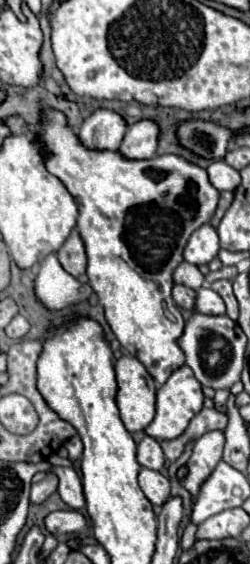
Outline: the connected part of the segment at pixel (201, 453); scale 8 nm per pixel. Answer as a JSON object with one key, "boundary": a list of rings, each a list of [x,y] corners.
{"boundary":[[[208,431],[204,433],[196,445],[194,445],[194,453],[188,461],[188,469],[190,473],[186,475],[186,479],[182,481],[184,487],[192,493],[192,497],[198,495],[200,483],[212,473],[212,469],[218,465],[218,461],[222,461],[222,449],[224,449],[224,431]]]}

